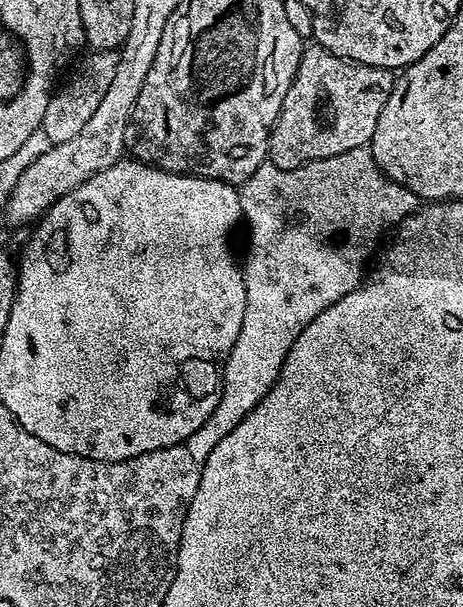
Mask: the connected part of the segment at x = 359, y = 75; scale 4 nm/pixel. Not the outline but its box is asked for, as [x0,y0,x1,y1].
[267,44,395,170]

